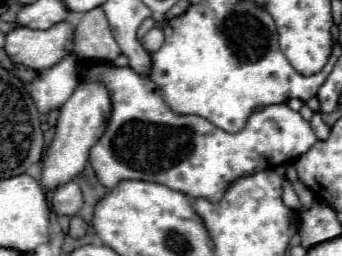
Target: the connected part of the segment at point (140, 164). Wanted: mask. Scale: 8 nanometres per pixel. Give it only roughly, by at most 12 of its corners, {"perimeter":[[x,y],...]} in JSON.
{"perimeter":[[80,61],[112,115],[90,165],[106,189],[162,183],[220,201],[314,143],[286,103],[226,133],[174,115],[130,67]]}

